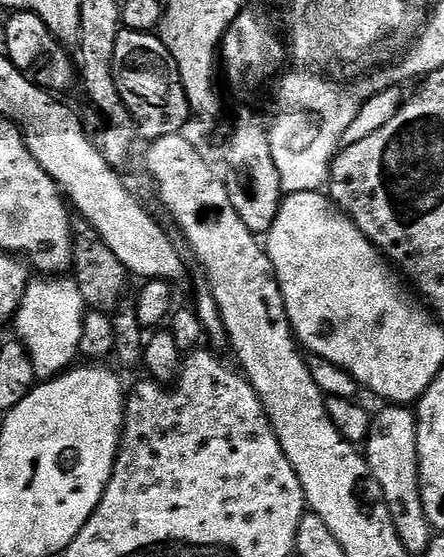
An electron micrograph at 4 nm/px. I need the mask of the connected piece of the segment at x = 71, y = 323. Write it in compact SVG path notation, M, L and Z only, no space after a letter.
M42 276L26 287L24 300L16 315L16 338L27 350L39 379L57 378L75 365L87 311L80 288L73 277Z

